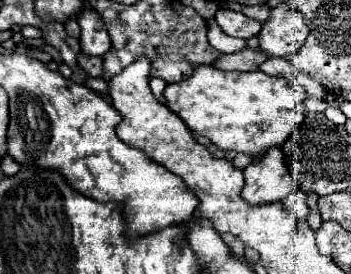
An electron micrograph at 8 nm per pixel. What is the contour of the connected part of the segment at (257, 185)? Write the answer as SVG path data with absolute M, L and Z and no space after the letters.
M280 146L268 148L258 162L252 162L244 170L244 176L246 184L242 198L246 198L250 204L278 202L296 190L296 180L290 174L286 156Z

